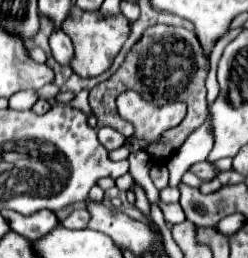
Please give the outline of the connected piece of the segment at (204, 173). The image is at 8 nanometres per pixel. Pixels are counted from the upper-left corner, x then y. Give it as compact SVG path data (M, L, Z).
M200 162L200 164L194 164L192 168L190 168L200 180L214 180L216 176L218 176L218 168L214 166L214 164L210 164L210 162Z

